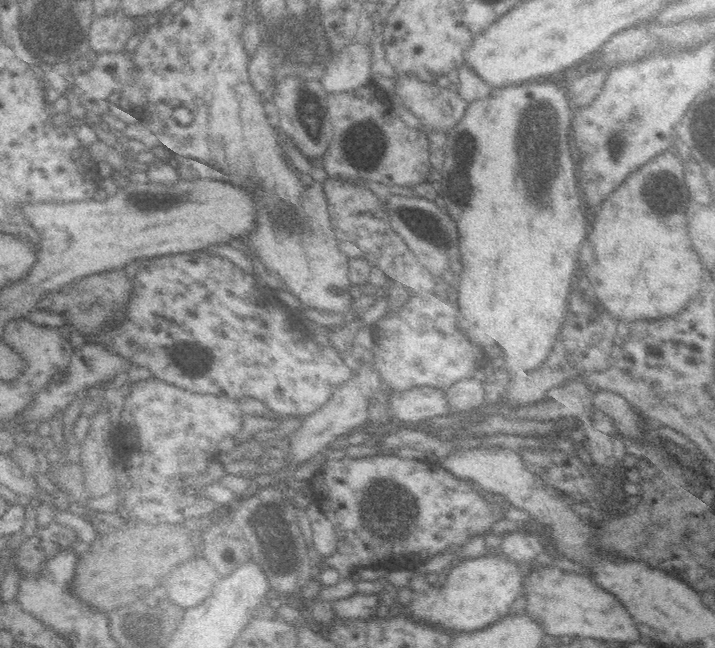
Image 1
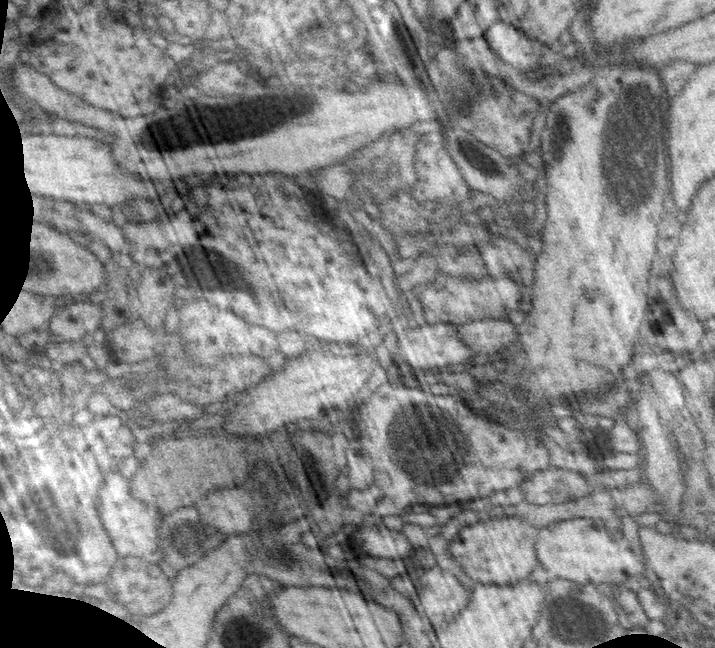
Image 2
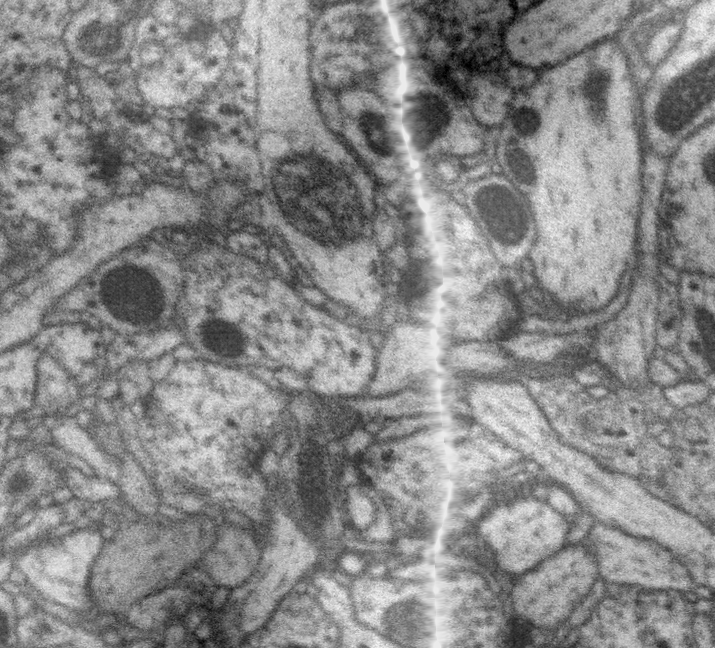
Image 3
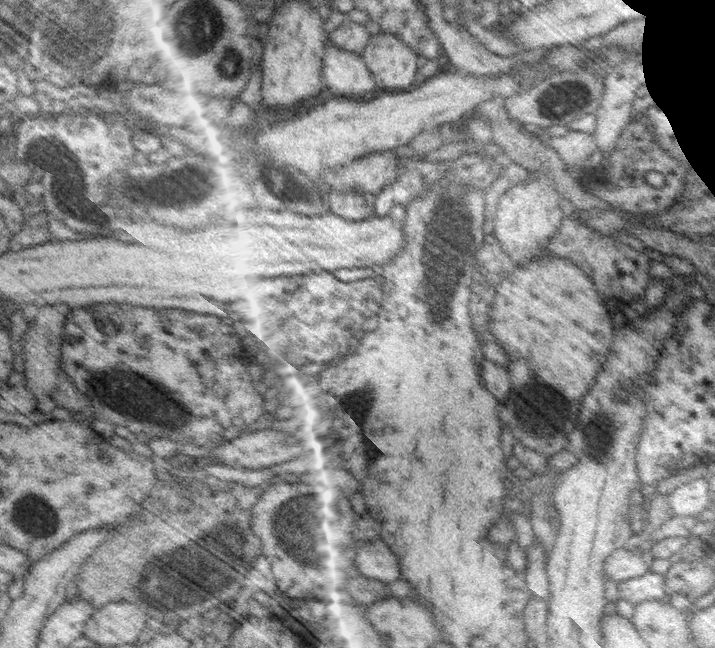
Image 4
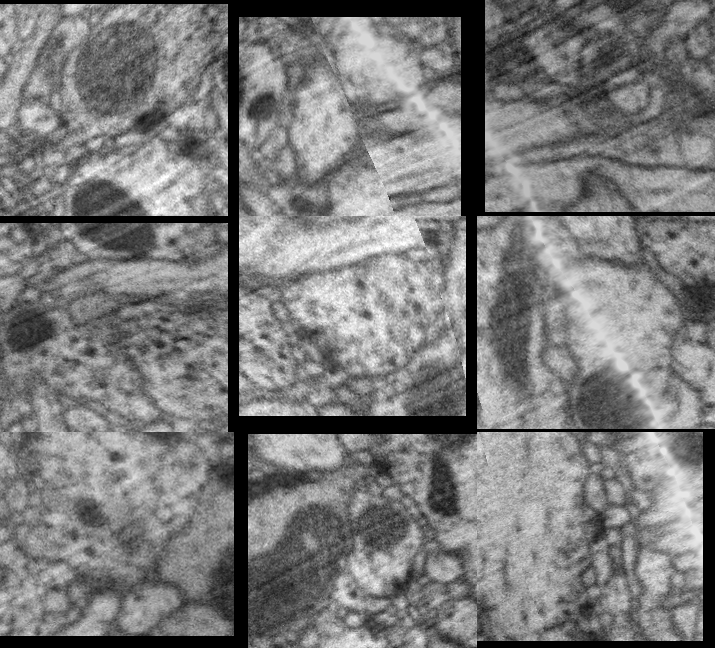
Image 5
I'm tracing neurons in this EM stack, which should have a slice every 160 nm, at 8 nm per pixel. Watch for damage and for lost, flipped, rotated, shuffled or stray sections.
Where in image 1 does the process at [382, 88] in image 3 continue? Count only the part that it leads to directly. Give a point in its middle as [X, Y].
[349, 69]

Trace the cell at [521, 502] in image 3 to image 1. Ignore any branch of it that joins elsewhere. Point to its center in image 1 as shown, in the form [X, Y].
[480, 590]

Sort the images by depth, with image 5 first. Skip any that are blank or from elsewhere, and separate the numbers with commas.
5, 4, 2, 1, 3

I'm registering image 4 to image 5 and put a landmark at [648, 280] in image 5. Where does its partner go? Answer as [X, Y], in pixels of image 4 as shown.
[571, 300]

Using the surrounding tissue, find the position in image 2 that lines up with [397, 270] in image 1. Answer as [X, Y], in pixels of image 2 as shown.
[488, 233]

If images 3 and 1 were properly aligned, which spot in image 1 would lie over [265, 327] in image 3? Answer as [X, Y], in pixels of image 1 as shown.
[234, 348]

